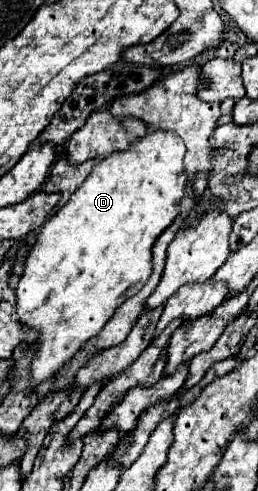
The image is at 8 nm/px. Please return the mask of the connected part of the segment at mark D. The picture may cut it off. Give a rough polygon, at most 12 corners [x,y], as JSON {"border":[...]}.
{"border":[[152,131],[40,229],[18,317],[34,389],[152,273],[186,147]]}

